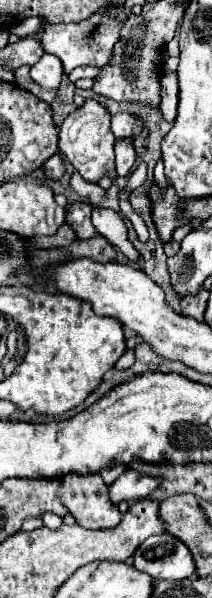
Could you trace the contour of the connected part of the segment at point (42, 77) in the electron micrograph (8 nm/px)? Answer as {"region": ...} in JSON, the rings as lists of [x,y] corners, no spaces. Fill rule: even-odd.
{"region":[[[45,53],[33,67],[31,67],[31,79],[39,83],[45,89],[57,91],[63,79],[63,65],[55,55]]]}

